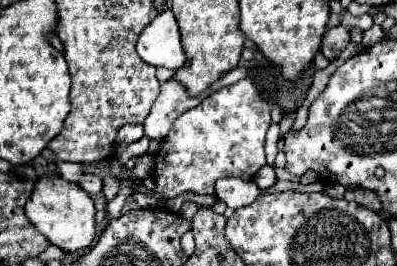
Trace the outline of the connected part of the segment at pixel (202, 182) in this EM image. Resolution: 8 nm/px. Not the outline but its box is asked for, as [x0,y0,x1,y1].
[154,77,270,197]

